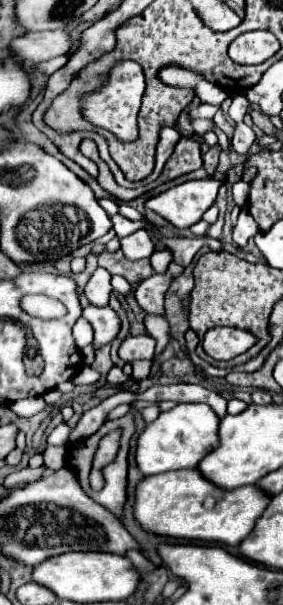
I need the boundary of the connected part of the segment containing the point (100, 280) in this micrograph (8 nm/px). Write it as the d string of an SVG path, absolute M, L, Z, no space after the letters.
M97 268L91 276L91 280L85 286L85 296L91 304L95 306L105 306L109 302L109 294L111 294L111 274L105 268Z

